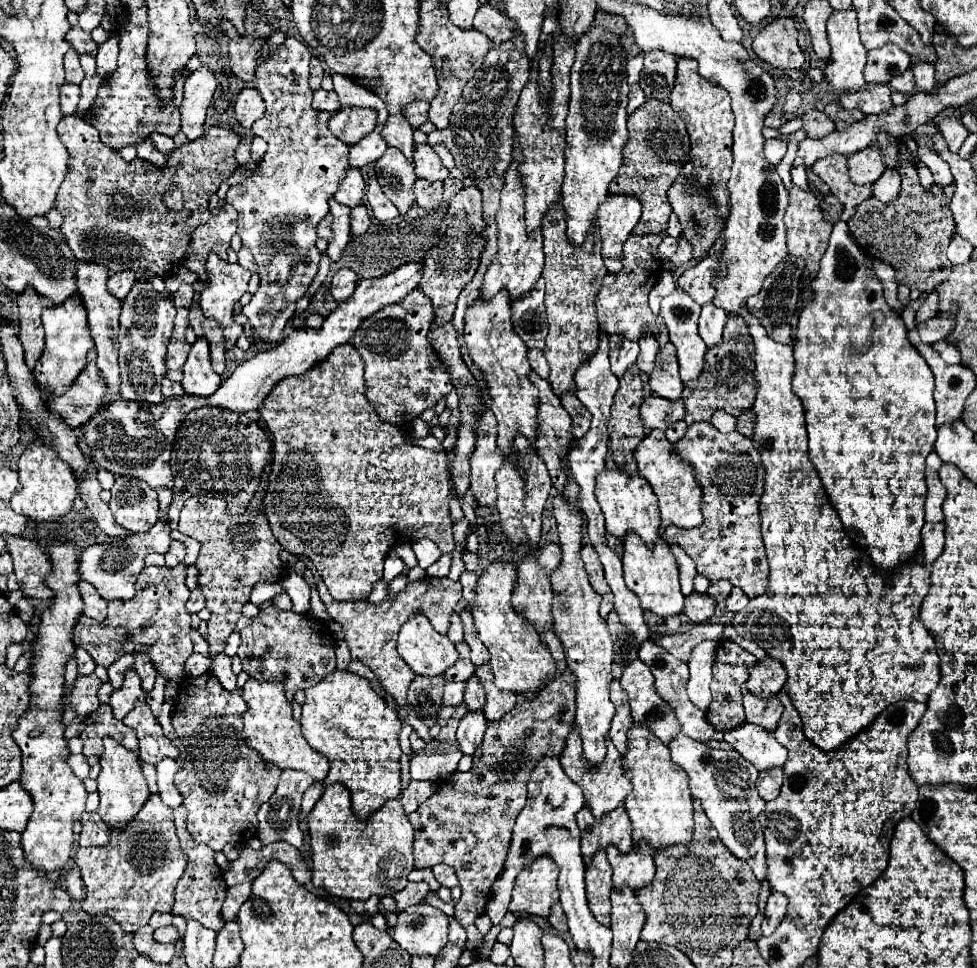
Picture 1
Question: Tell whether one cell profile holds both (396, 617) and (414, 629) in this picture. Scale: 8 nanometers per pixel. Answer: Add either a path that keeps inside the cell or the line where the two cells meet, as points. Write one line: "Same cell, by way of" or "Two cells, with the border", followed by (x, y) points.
Two cells, with the border (411, 669), (407, 666), (405, 660), (399, 656), (396, 645), (400, 629), (412, 617), (416, 615), (426, 616), (439, 634), (447, 635)

